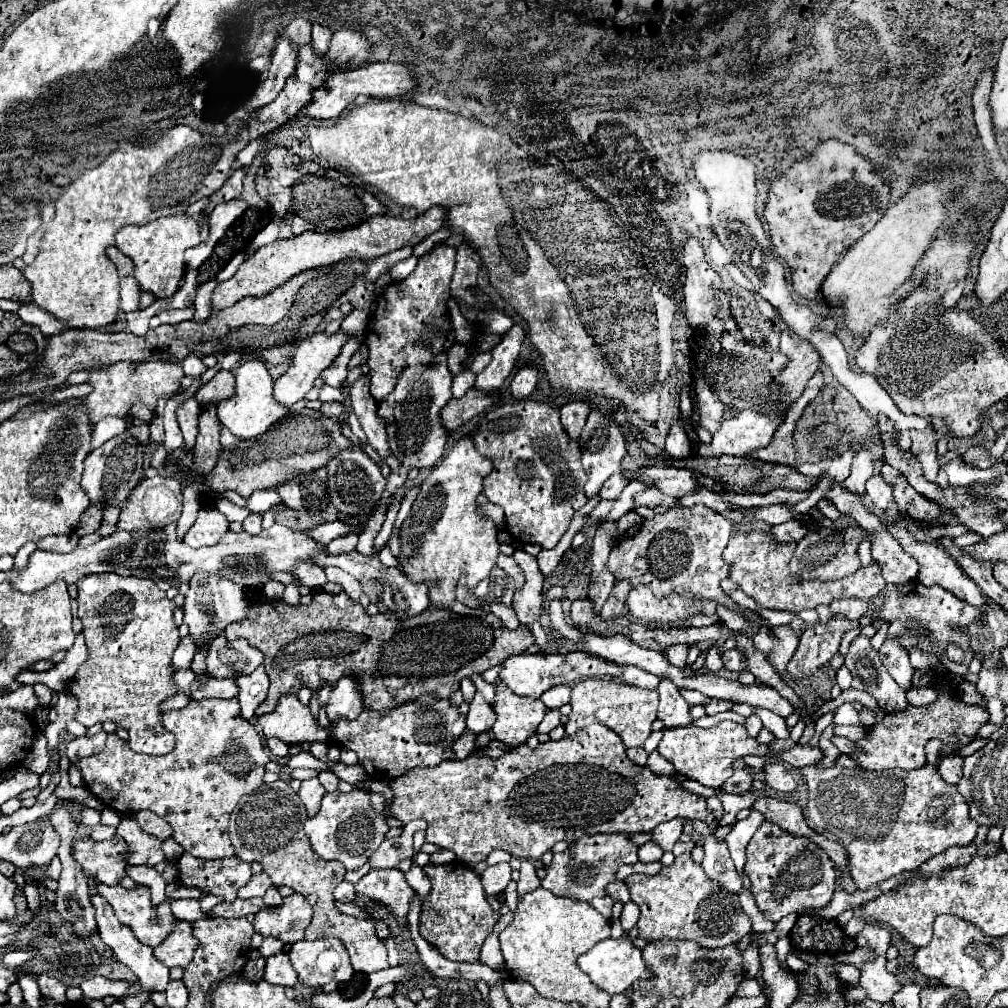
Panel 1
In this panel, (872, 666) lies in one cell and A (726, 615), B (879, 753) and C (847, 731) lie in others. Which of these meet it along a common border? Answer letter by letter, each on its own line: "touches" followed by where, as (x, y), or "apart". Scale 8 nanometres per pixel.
A: apart
B: touches (899, 711)
C: apart

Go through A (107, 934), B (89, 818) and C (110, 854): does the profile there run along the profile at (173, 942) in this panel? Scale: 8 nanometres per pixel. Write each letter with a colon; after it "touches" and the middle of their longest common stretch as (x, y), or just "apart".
A: touches (159, 960)
B: apart
C: apart

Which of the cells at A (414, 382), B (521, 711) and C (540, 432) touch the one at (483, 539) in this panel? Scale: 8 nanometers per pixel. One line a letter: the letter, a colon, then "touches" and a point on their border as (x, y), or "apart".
A: touches (439, 460)
B: apart
C: touches (482, 456)

